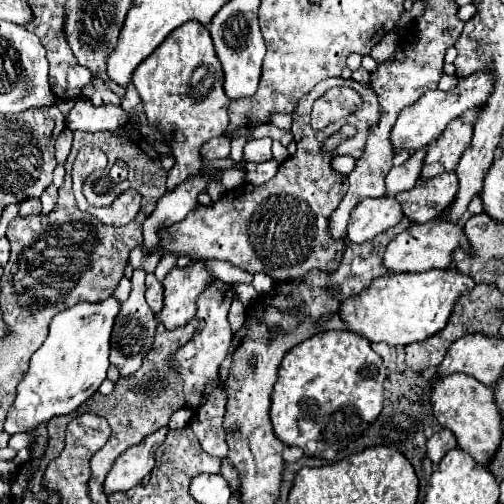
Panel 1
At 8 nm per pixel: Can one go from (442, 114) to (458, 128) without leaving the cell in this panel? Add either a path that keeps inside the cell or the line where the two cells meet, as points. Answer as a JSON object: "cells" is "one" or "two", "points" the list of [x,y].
{"cells":"two","points":[[426,148],[441,136],[441,133],[443,133],[453,119],[460,117],[464,112],[468,112],[469,109],[479,109]]}

